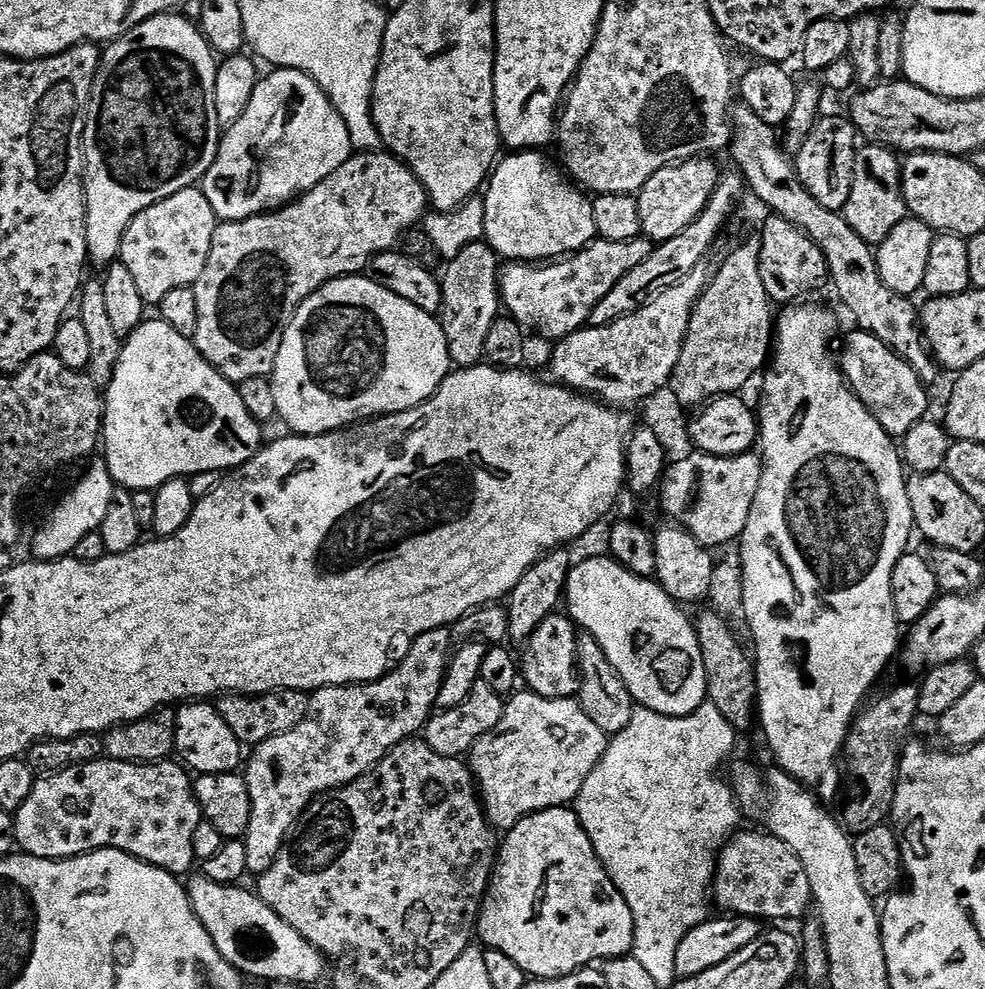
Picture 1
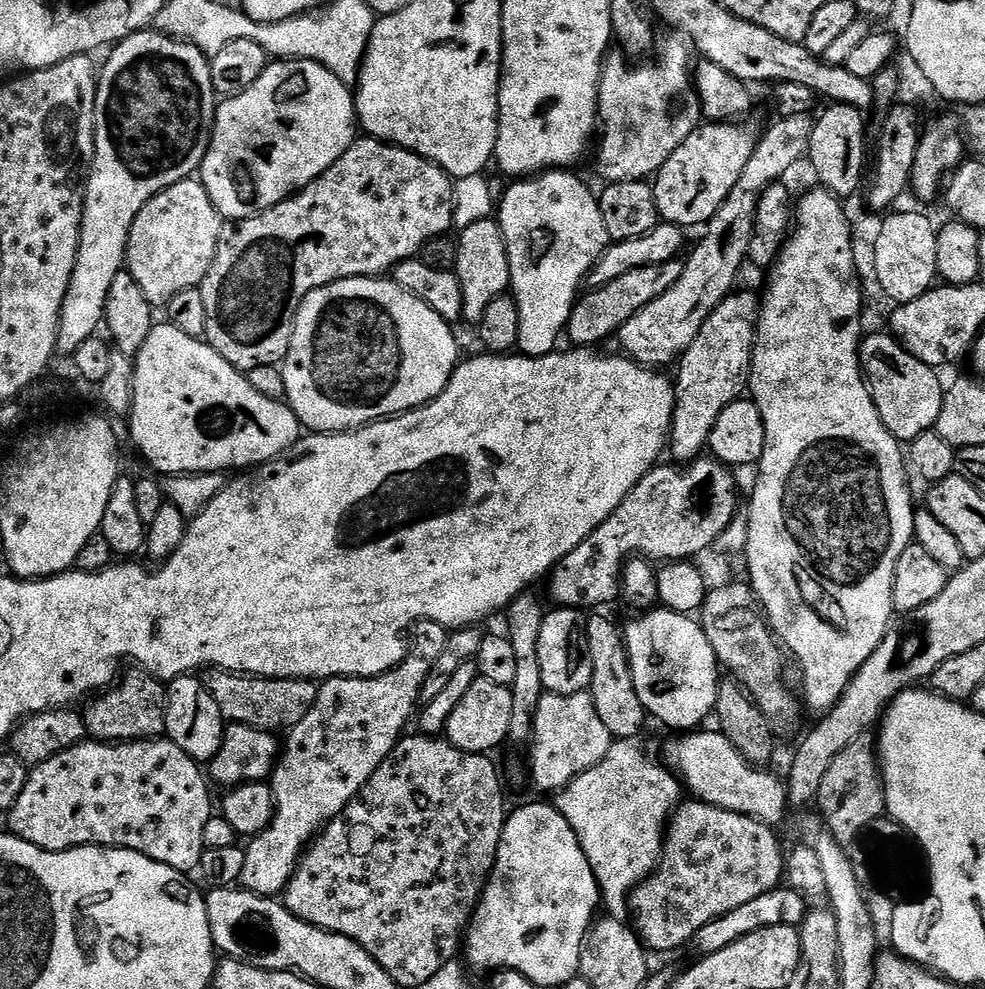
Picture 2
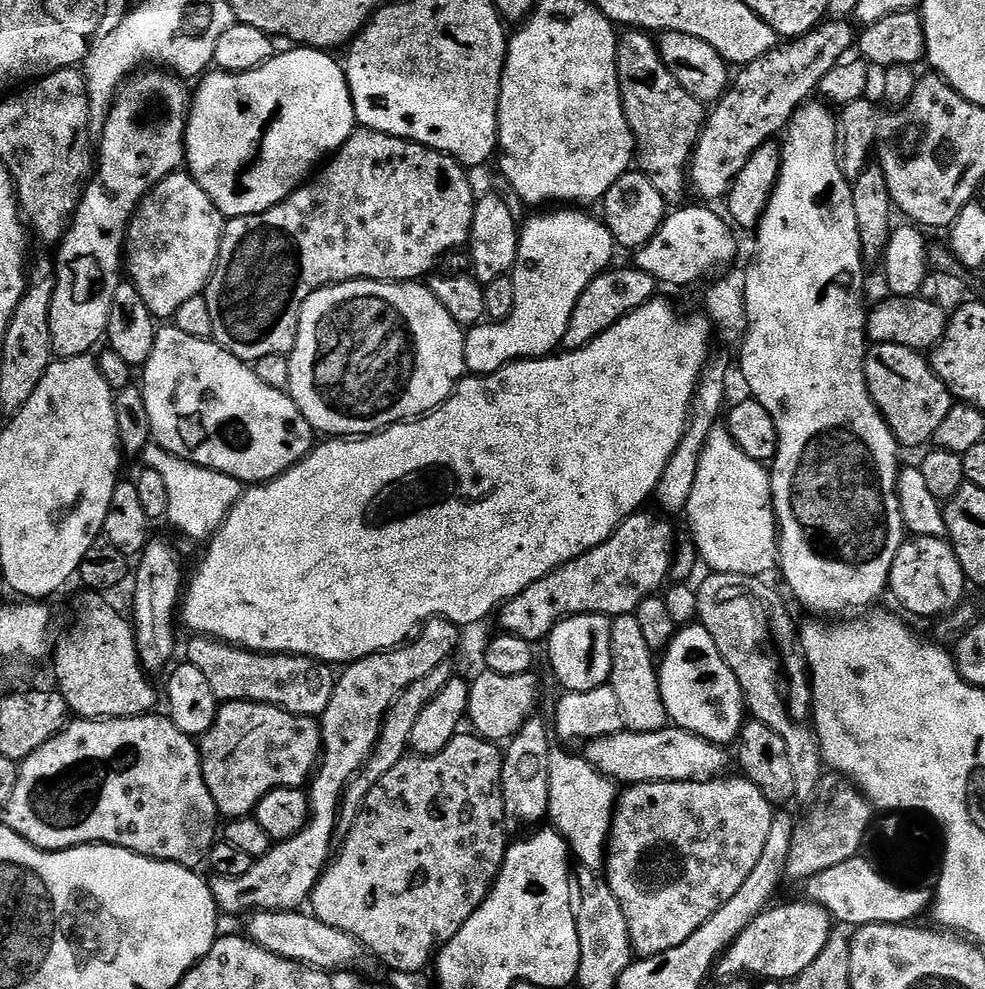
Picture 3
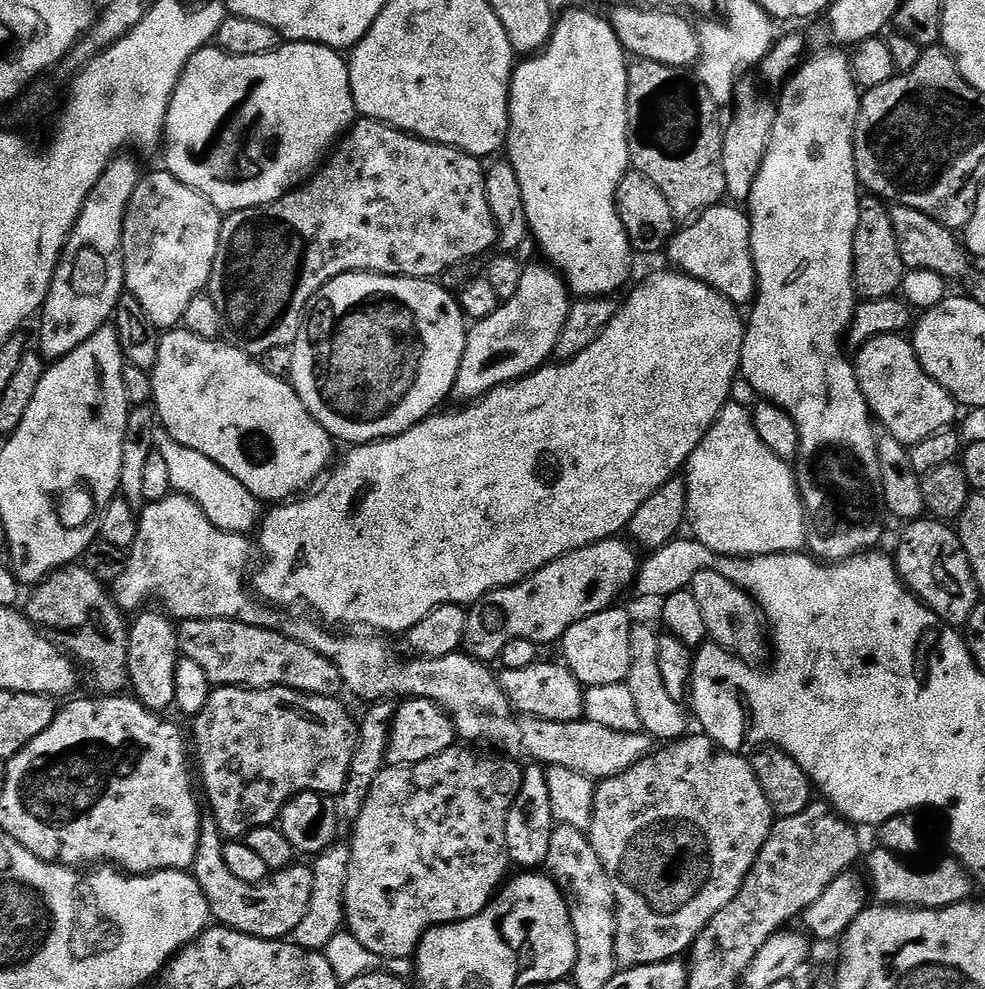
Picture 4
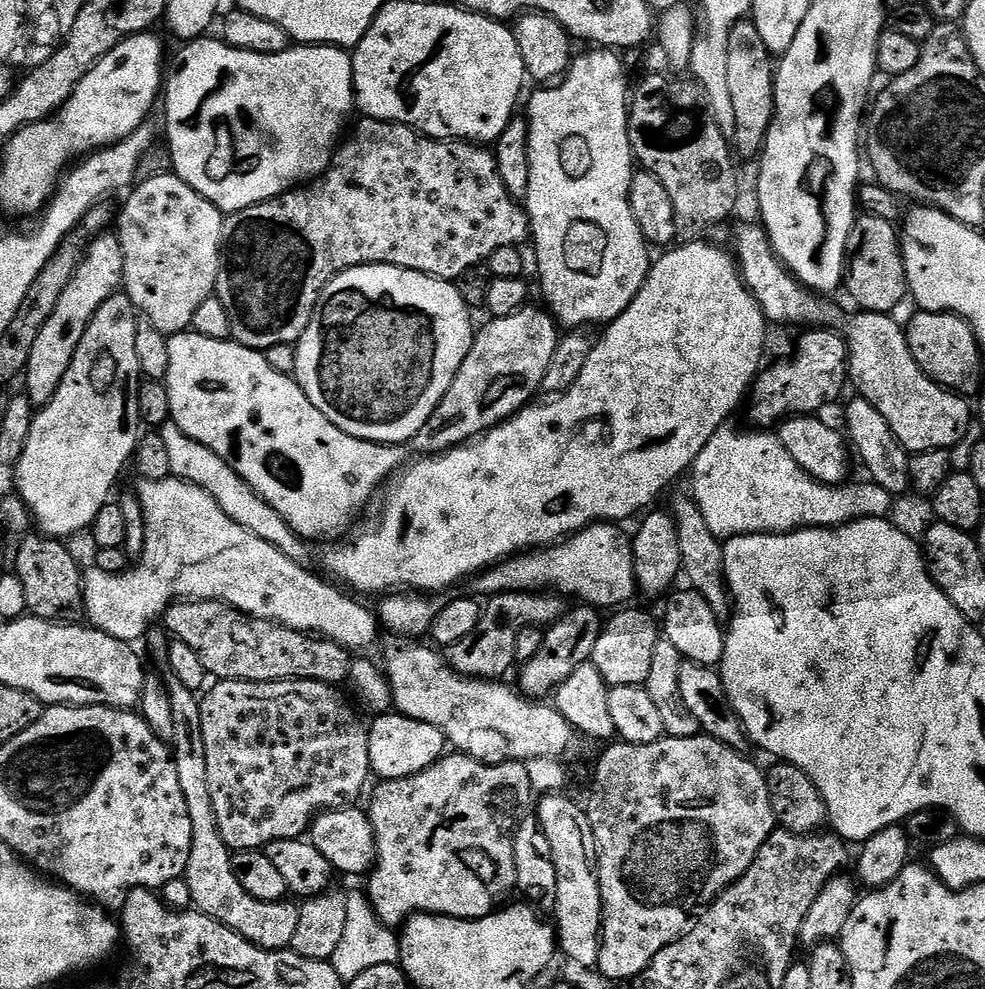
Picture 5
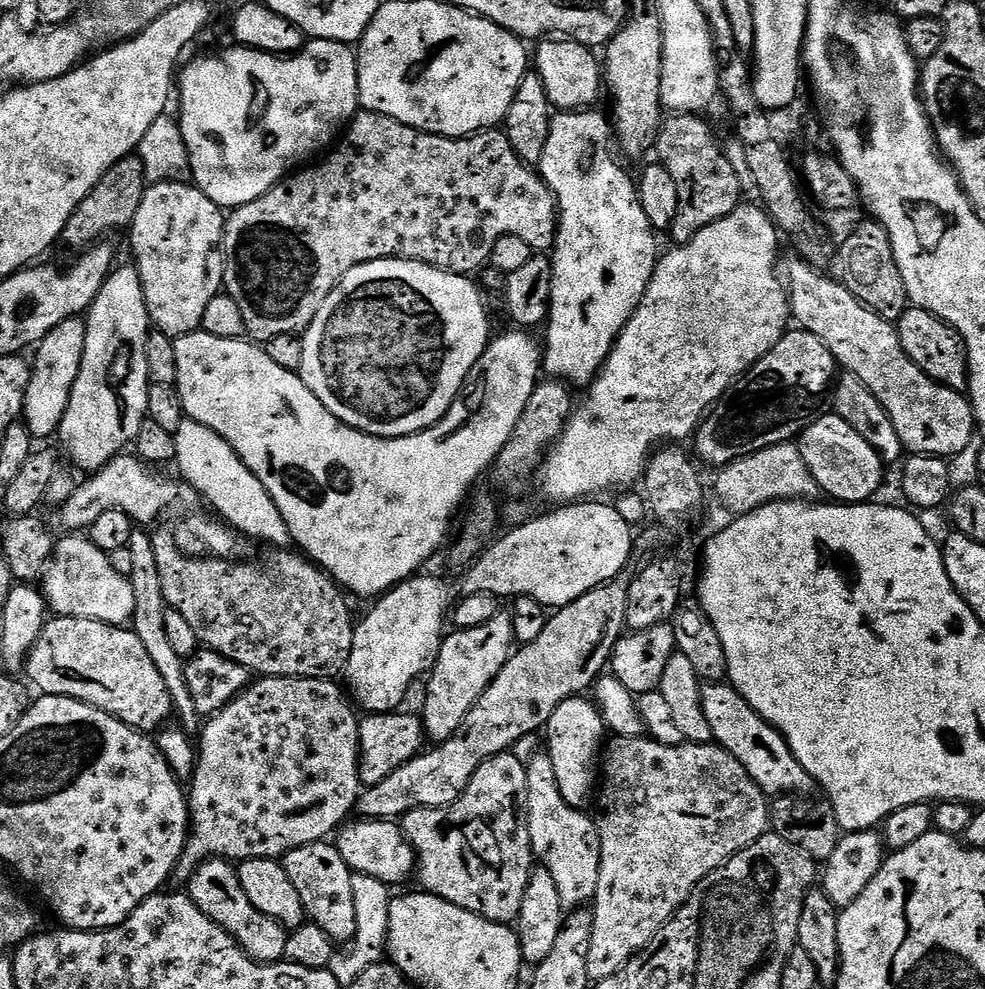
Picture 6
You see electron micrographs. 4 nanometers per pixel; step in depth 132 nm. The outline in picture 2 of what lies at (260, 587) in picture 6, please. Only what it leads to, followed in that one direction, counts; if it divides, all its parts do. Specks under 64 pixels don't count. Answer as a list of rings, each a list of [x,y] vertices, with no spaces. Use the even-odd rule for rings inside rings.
[[[224,668],[207,669],[202,679],[214,702],[218,702],[218,710],[222,710],[225,721],[228,724],[248,724],[251,728],[291,730],[306,718],[306,714],[310,714],[310,706],[314,706],[318,698],[315,680],[275,680],[265,676],[245,676]]]

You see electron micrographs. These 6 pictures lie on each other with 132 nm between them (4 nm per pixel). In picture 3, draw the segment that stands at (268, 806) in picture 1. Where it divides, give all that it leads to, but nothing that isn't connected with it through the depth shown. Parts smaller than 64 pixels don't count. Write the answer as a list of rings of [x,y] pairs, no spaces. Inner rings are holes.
[[[434,616],[430,620],[425,620],[414,638],[401,644],[400,647],[390,648],[387,652],[375,652],[361,660],[354,660],[339,673],[334,686],[334,698],[330,698],[330,706],[326,706],[323,716],[319,717],[324,746],[320,763],[307,789],[310,813],[308,825],[290,839],[273,843],[265,856],[253,859],[250,870],[246,870],[242,878],[226,878],[218,875],[211,877],[212,893],[216,899],[216,907],[221,913],[294,912],[303,909],[309,903],[314,886],[330,863],[328,847],[332,844],[332,836],[337,835],[336,817],[340,814],[340,798],[344,787],[356,777],[360,767],[370,758],[380,737],[382,722],[390,706],[396,701],[400,689],[410,686],[410,682],[418,682],[418,678],[430,674],[430,670],[435,670],[437,666],[449,663],[453,659],[451,656],[455,654],[456,647],[460,644],[460,632],[462,632],[461,625],[450,622],[444,616]]]

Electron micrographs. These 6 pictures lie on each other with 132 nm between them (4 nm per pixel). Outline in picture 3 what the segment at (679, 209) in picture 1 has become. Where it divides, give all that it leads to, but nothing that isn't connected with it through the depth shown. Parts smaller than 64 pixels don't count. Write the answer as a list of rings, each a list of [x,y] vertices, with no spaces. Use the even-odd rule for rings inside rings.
[[[831,19],[817,24],[804,36],[781,43],[760,60],[743,65],[728,91],[707,113],[704,129],[692,151],[691,191],[696,191],[704,202],[723,201],[742,166],[750,162],[750,154],[787,129],[792,115],[809,103],[808,95],[819,89],[822,78],[849,55],[851,48],[853,51],[857,40],[857,29],[848,20]]]

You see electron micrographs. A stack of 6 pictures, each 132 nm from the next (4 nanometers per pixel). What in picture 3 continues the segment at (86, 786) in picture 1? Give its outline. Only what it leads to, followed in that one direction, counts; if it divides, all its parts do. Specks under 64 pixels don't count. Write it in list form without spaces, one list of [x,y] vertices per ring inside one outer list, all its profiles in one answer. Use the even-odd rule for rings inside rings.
[[[149,714],[147,716],[131,716],[121,720],[81,720],[73,719],[67,728],[46,746],[34,750],[30,758],[26,758],[20,764],[20,777],[14,795],[10,802],[2,810],[3,823],[7,824],[10,830],[14,830],[23,840],[30,842],[34,847],[40,848],[43,852],[61,852],[67,848],[77,848],[83,844],[113,844],[119,848],[125,848],[131,852],[137,852],[140,856],[149,856],[152,860],[171,860],[174,864],[180,864],[184,868],[195,869],[196,864],[204,864],[208,859],[212,845],[218,840],[218,813],[214,806],[214,798],[210,798],[210,790],[206,786],[206,778],[202,774],[200,765],[200,749],[193,737],[182,734],[178,726],[164,714]]]

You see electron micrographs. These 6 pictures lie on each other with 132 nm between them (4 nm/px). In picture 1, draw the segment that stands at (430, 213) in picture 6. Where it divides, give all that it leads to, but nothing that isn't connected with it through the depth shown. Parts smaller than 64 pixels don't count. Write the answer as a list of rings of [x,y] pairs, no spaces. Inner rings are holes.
[[[387,150],[357,151],[330,178],[318,182],[303,196],[259,216],[217,223],[210,258],[206,258],[202,274],[192,285],[194,298],[198,298],[196,349],[237,386],[246,378],[271,377],[282,338],[302,302],[331,280],[363,273],[369,260],[380,252],[393,251],[429,208],[428,191],[403,160]]]

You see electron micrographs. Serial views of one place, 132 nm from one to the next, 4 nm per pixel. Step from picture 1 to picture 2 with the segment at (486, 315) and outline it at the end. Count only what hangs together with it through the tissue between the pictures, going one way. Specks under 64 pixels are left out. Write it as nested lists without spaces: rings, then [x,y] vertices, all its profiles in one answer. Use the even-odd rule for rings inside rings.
[[[489,218],[474,222],[474,226],[459,229],[456,249],[458,258],[454,271],[462,286],[464,320],[476,326],[486,314],[486,306],[490,306],[494,298],[503,296],[509,291],[512,275],[510,274],[508,244],[504,241],[504,232],[500,229],[499,223]]]

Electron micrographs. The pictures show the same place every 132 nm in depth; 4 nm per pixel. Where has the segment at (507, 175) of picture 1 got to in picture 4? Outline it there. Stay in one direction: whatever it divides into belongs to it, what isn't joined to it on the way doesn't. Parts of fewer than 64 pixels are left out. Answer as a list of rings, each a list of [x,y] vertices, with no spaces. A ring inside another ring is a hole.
[[[529,263],[525,267],[514,298],[503,301],[490,318],[475,321],[468,328],[458,378],[452,387],[452,396],[460,402],[475,402],[503,384],[512,384],[537,372],[553,359],[558,334],[562,334],[570,307],[570,293],[563,276],[555,268],[539,263]]]

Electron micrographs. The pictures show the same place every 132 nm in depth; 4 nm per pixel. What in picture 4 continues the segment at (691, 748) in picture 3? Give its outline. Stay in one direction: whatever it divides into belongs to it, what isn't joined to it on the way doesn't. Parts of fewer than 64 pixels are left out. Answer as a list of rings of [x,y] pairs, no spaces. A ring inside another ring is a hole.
[[[173,494],[168,496],[165,500],[159,500],[153,504],[148,504],[147,507],[143,509],[142,515],[140,516],[140,529],[138,530],[138,538],[134,542],[134,546],[129,551],[128,562],[126,570],[116,579],[115,584],[111,585],[110,591],[115,599],[117,606],[122,609],[125,613],[136,614],[145,607],[144,604],[147,600],[164,600],[164,605],[162,605],[163,611],[167,613],[173,621],[179,622],[181,620],[237,620],[243,624],[253,624],[259,628],[270,628],[273,630],[279,629],[283,632],[284,635],[289,636],[292,640],[297,640],[302,642],[302,646],[310,646],[310,650],[314,650],[318,654],[322,654],[322,658],[326,658],[329,662],[334,665],[338,670],[338,674],[342,674],[344,679],[345,689],[350,693],[353,692],[356,696],[361,696],[364,699],[364,702],[375,702],[377,700],[386,700],[389,698],[415,698],[421,696],[426,698],[430,702],[434,702],[438,705],[439,708],[444,709],[445,712],[451,716],[454,726],[456,727],[457,737],[461,741],[467,742],[469,745],[472,744],[481,744],[484,748],[493,748],[493,753],[503,754],[508,758],[515,758],[520,762],[532,761],[541,766],[551,766],[557,764],[562,766],[566,770],[574,770],[578,774],[588,777],[589,780],[593,782],[599,782],[605,780],[606,778],[614,778],[618,774],[622,774],[626,770],[630,770],[630,766],[634,766],[641,760],[642,757],[647,756],[649,752],[653,751],[654,741],[651,736],[645,734],[643,731],[639,732],[619,732],[618,730],[610,730],[606,726],[598,726],[598,722],[590,722],[589,720],[575,720],[574,722],[550,722],[549,720],[539,720],[533,716],[519,716],[516,709],[513,708],[511,702],[508,700],[508,695],[502,690],[500,681],[498,679],[497,673],[494,671],[491,672],[489,665],[487,663],[475,660],[474,657],[465,654],[463,651],[455,652],[454,654],[446,654],[442,658],[408,658],[412,660],[399,660],[396,657],[396,652],[387,644],[387,639],[381,638],[376,634],[364,634],[368,636],[335,636],[332,631],[327,627],[321,626],[315,619],[312,620],[284,620],[280,624],[280,616],[275,607],[265,606],[259,599],[254,598],[251,591],[248,592],[244,589],[244,575],[248,572],[248,563],[252,560],[252,548],[254,552],[254,544],[252,544],[247,535],[241,534],[239,532],[227,532],[226,530],[218,530],[218,526],[214,526],[214,522],[210,522],[210,518],[206,518],[206,514],[202,514],[202,510],[193,502],[193,500],[188,496],[181,496],[179,494]]]

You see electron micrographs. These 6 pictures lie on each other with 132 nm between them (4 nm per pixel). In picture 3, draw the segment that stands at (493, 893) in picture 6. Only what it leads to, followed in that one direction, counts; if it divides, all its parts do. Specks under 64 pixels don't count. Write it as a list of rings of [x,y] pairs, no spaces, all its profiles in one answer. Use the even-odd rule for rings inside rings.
[[[475,734],[456,735],[442,750],[433,756],[421,756],[409,754],[404,757],[394,770],[389,770],[382,777],[382,782],[370,790],[358,818],[352,829],[343,837],[344,845],[340,853],[335,853],[334,859],[320,875],[320,880],[314,886],[310,897],[310,912],[317,920],[326,922],[326,926],[334,926],[338,930],[348,932],[359,940],[365,949],[368,948],[388,967],[392,972],[424,972],[433,963],[438,949],[447,944],[462,930],[462,926],[482,906],[482,902],[492,890],[492,883],[500,874],[500,867],[504,864],[504,854],[508,851],[509,837],[504,837],[504,795],[502,794],[502,766],[504,765],[504,754],[499,743],[491,740],[483,740]]]

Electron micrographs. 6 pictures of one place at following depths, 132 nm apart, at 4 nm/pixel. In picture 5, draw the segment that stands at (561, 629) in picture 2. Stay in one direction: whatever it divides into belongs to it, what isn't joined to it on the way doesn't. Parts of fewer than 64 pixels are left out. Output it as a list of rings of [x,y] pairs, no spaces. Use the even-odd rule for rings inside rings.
[[[635,606],[616,610],[607,617],[606,623],[600,629],[598,642],[594,642],[591,663],[602,674],[602,678],[609,686],[644,685],[646,678],[650,678],[650,658],[656,643],[662,638],[662,628],[648,612],[643,612]]]

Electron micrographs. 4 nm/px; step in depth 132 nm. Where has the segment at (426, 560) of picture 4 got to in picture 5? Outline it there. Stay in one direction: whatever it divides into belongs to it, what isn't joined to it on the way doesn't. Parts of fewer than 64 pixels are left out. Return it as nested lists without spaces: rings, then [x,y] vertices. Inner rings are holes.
[[[684,243],[688,244],[682,245],[681,248],[673,247],[668,250],[673,250],[673,252],[666,253],[657,264],[655,261],[649,267],[646,282],[642,286],[642,290],[638,290],[634,302],[630,302],[630,306],[626,306],[622,315],[601,331],[604,333],[601,334],[600,340],[598,336],[593,343],[590,358],[586,358],[586,366],[582,369],[582,374],[578,374],[578,382],[574,382],[574,386],[570,386],[555,398],[549,399],[552,400],[549,404],[536,402],[529,407],[521,408],[515,416],[503,420],[497,428],[491,428],[475,440],[459,444],[448,452],[424,454],[416,458],[420,460],[414,461],[415,459],[413,459],[383,489],[384,501],[380,504],[380,513],[373,520],[366,521],[360,529],[357,527],[351,533],[350,538],[343,542],[333,543],[329,547],[332,549],[324,556],[325,570],[323,569],[323,571],[333,581],[339,582],[341,585],[349,584],[349,586],[344,586],[351,589],[353,593],[365,592],[368,596],[377,595],[376,597],[379,597],[381,594],[403,593],[405,590],[421,594],[440,594],[443,588],[452,588],[459,580],[467,581],[517,553],[540,550],[545,546],[554,545],[575,535],[576,532],[580,532],[590,524],[597,524],[600,521],[623,522],[622,520],[630,519],[635,512],[643,513],[645,510],[651,509],[655,505],[652,503],[684,471],[685,474],[693,467],[695,460],[702,453],[703,447],[710,438],[714,437],[719,428],[723,428],[729,423],[728,415],[739,404],[741,407],[745,403],[752,382],[760,375],[762,365],[765,363],[764,343],[767,342],[768,331],[770,331],[770,325],[764,319],[764,311],[744,285],[744,279],[740,277],[740,269],[733,253],[728,250],[723,252],[722,249],[715,248],[712,244]]]

